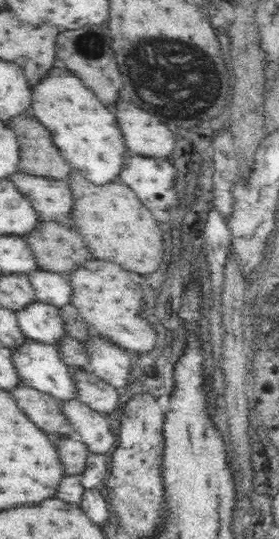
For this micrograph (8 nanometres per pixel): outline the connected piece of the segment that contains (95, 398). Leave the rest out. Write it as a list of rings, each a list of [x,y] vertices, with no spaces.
[[[85,369],[74,370],[74,378],[78,385],[77,396],[80,402],[101,413],[111,413],[117,409],[120,389]]]

